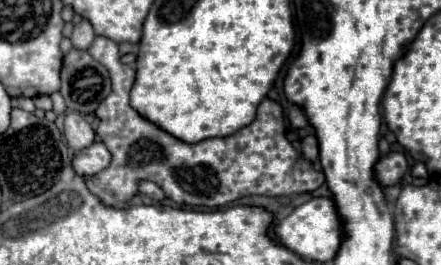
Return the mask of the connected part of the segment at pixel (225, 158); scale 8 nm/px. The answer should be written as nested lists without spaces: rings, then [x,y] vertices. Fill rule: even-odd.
[[[96,37],[88,51],[110,71],[112,79],[112,93],[96,109],[96,135],[112,153],[112,163],[98,175],[86,179],[90,191],[94,191],[94,195],[98,195],[104,203],[126,207],[126,201],[136,195],[136,183],[140,179],[154,181],[168,199],[194,207],[222,207],[246,195],[282,197],[306,193],[326,183],[326,175],[316,171],[314,163],[296,153],[294,145],[286,139],[280,103],[264,99],[258,107],[254,123],[228,137],[214,137],[188,145],[156,127],[130,107],[130,89],[136,79],[136,69],[120,61],[118,45],[112,39]]]

